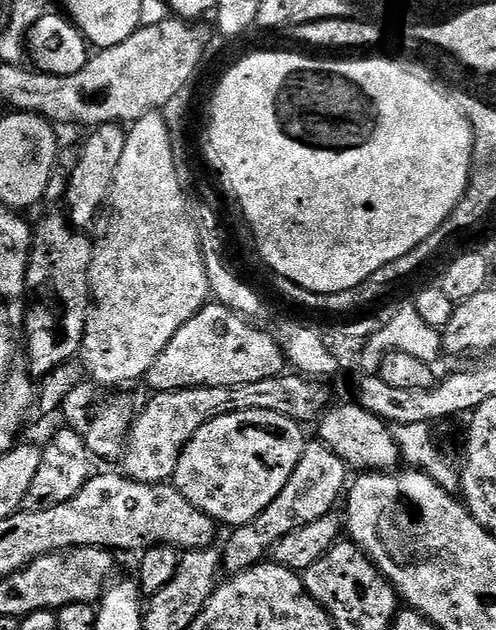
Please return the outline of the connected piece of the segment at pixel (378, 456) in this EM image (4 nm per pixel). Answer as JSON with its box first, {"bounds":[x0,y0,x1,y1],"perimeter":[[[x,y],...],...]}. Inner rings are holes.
{"bounds":[319,403,402,474],"perimeter":[[[359,403],[344,404],[341,408],[333,407],[323,419],[319,421],[319,439],[342,458],[349,469],[360,474],[369,472],[383,472],[397,467],[402,460],[399,442],[395,431],[385,421],[370,414]]]}

